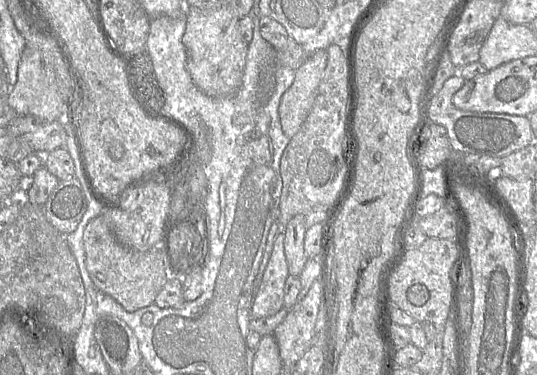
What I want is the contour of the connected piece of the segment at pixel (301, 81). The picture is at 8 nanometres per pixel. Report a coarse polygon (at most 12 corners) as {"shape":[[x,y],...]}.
{"shape":[[310,54],[279,105],[290,139],[314,105],[327,60]]}

